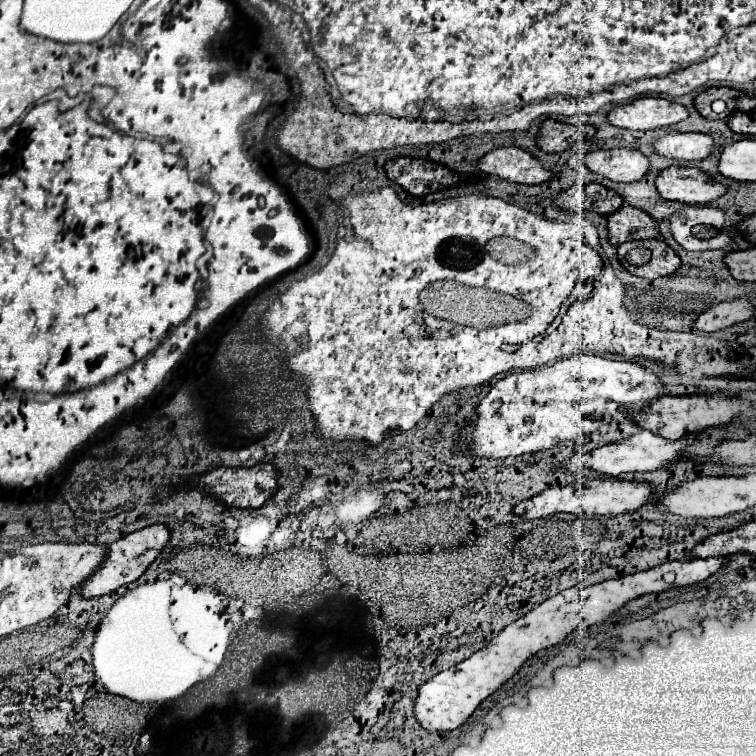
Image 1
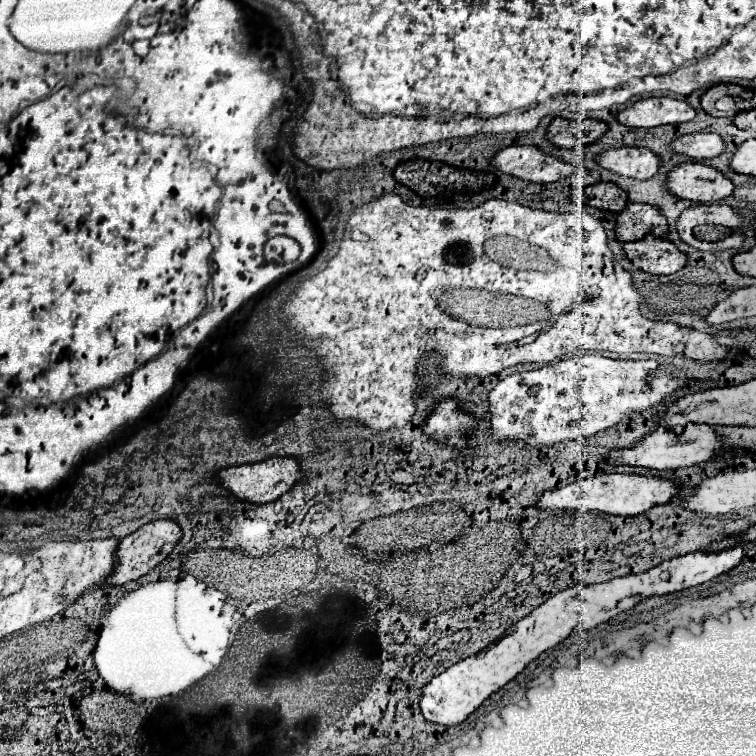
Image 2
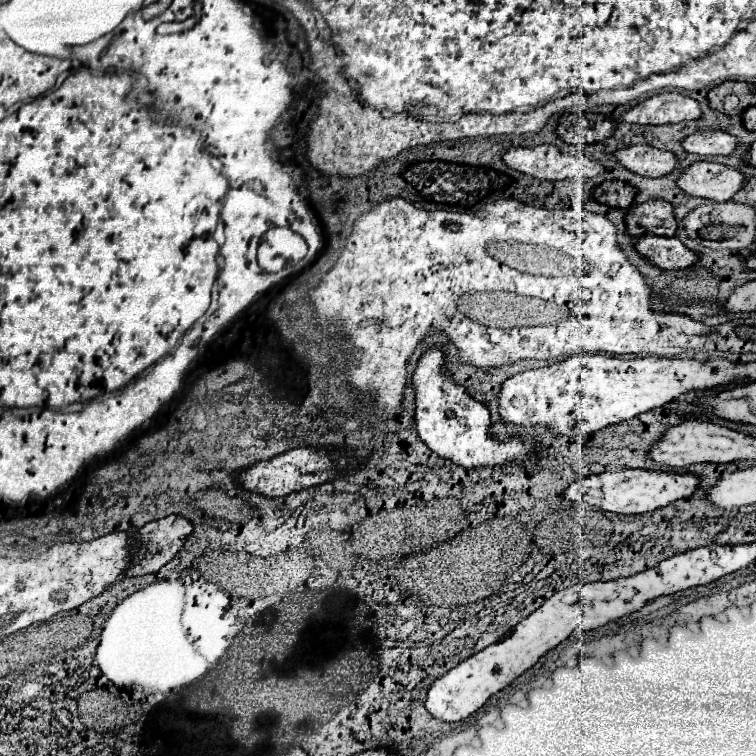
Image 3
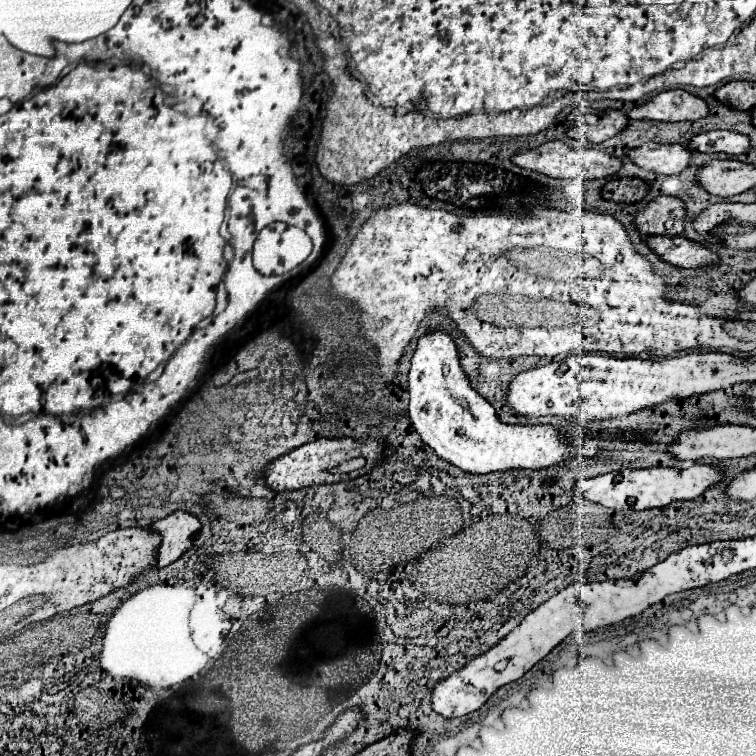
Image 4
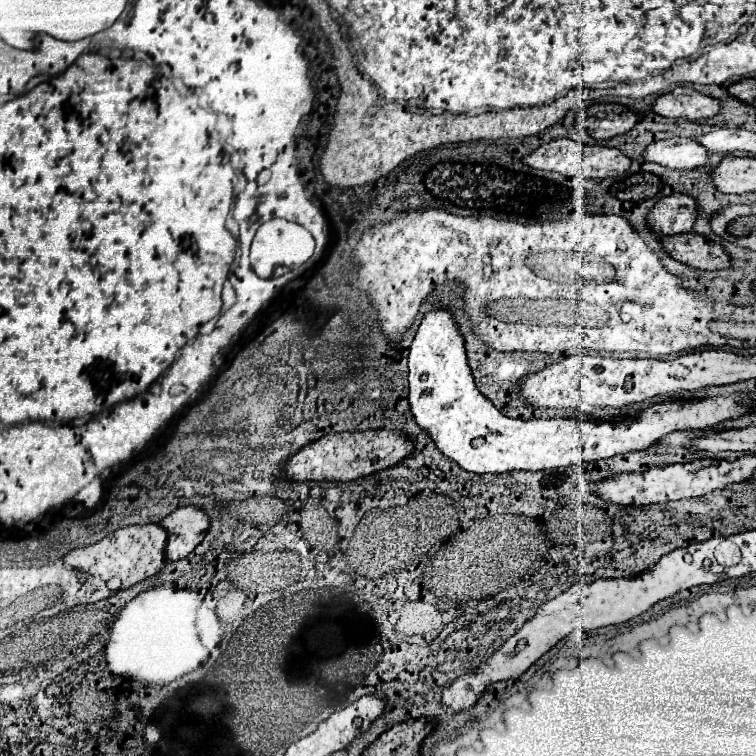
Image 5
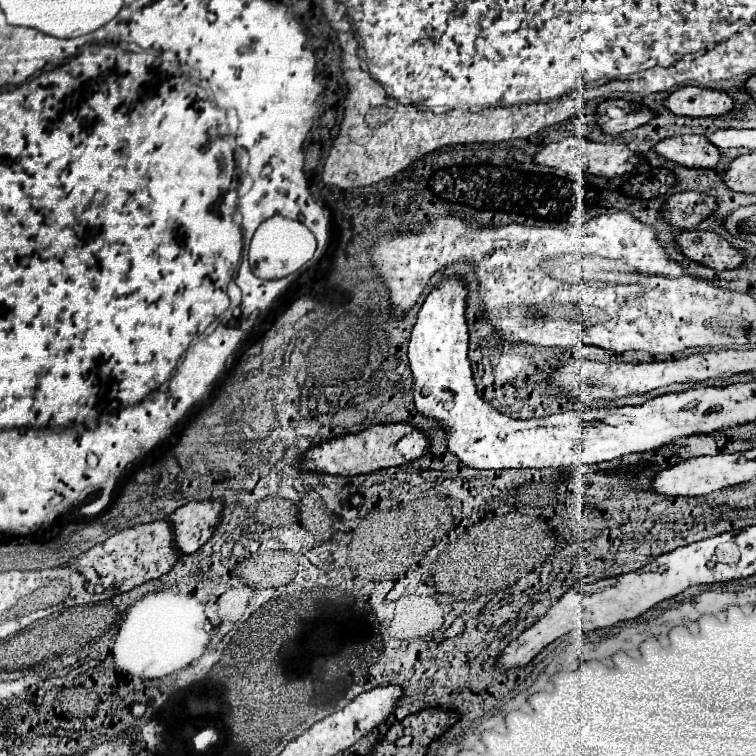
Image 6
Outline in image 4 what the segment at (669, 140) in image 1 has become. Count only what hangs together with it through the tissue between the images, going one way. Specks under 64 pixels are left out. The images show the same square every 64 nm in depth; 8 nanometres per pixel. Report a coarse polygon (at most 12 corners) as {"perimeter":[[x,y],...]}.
{"perimeter":[[710,130],[690,140],[698,152],[742,154],[750,138],[732,130]]}

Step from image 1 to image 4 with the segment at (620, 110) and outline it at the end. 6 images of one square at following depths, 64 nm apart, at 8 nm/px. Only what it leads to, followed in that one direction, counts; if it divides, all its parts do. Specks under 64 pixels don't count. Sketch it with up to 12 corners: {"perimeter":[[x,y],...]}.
{"perimeter":[[682,88],[656,94],[628,116],[700,120],[708,104]]}

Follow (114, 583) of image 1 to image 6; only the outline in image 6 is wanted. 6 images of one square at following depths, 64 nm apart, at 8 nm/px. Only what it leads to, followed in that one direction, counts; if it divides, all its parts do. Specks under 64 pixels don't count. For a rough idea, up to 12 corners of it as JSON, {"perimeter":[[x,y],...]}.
{"perimeter":[[224,500],[188,502],[170,516],[176,546],[192,554],[220,526]]}

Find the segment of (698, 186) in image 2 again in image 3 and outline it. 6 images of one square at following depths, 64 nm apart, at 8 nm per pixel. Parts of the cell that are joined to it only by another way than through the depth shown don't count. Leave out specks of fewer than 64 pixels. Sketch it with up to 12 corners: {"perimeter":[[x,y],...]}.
{"perimeter":[[696,162],[678,178],[690,196],[728,202],[748,182],[736,168]]}

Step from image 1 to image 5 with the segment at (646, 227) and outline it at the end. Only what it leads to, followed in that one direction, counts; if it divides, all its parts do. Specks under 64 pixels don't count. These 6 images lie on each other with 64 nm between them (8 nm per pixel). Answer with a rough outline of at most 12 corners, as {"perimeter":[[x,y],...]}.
{"perimeter":[[664,196],[648,214],[656,234],[690,232],[698,200]]}

